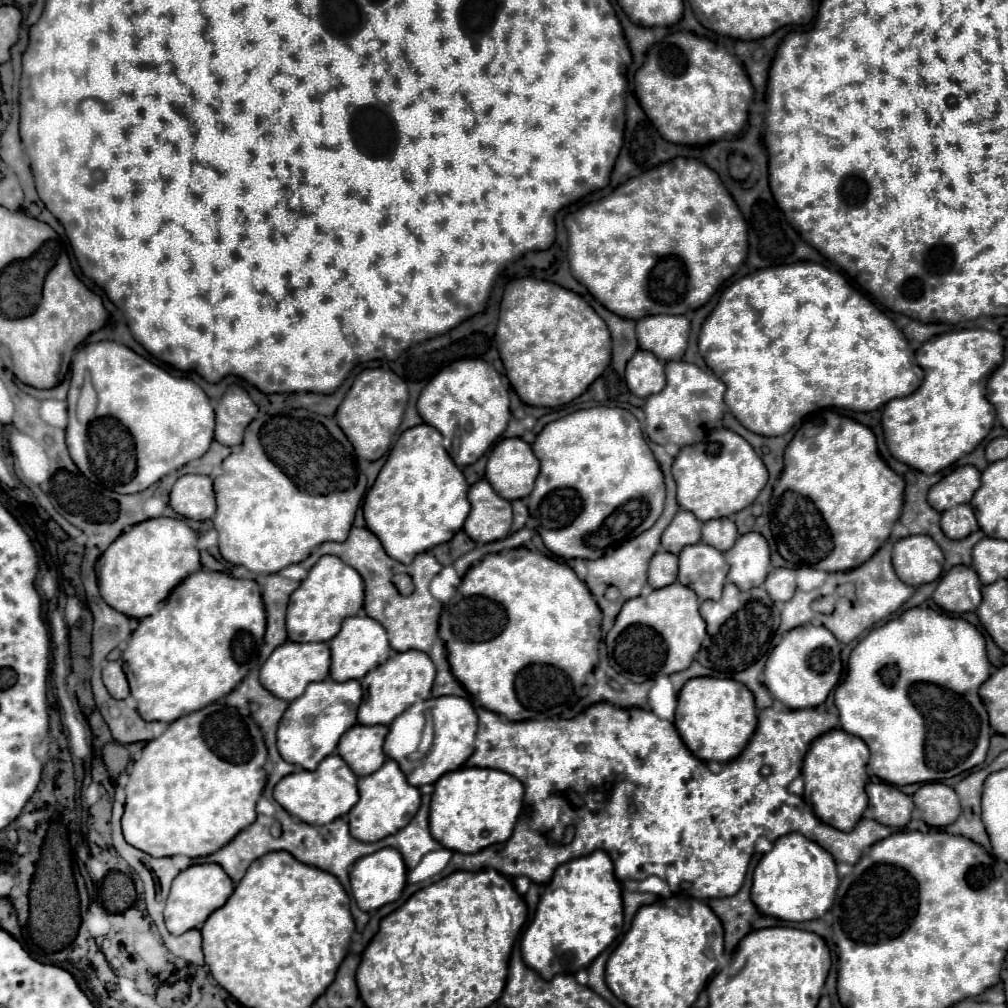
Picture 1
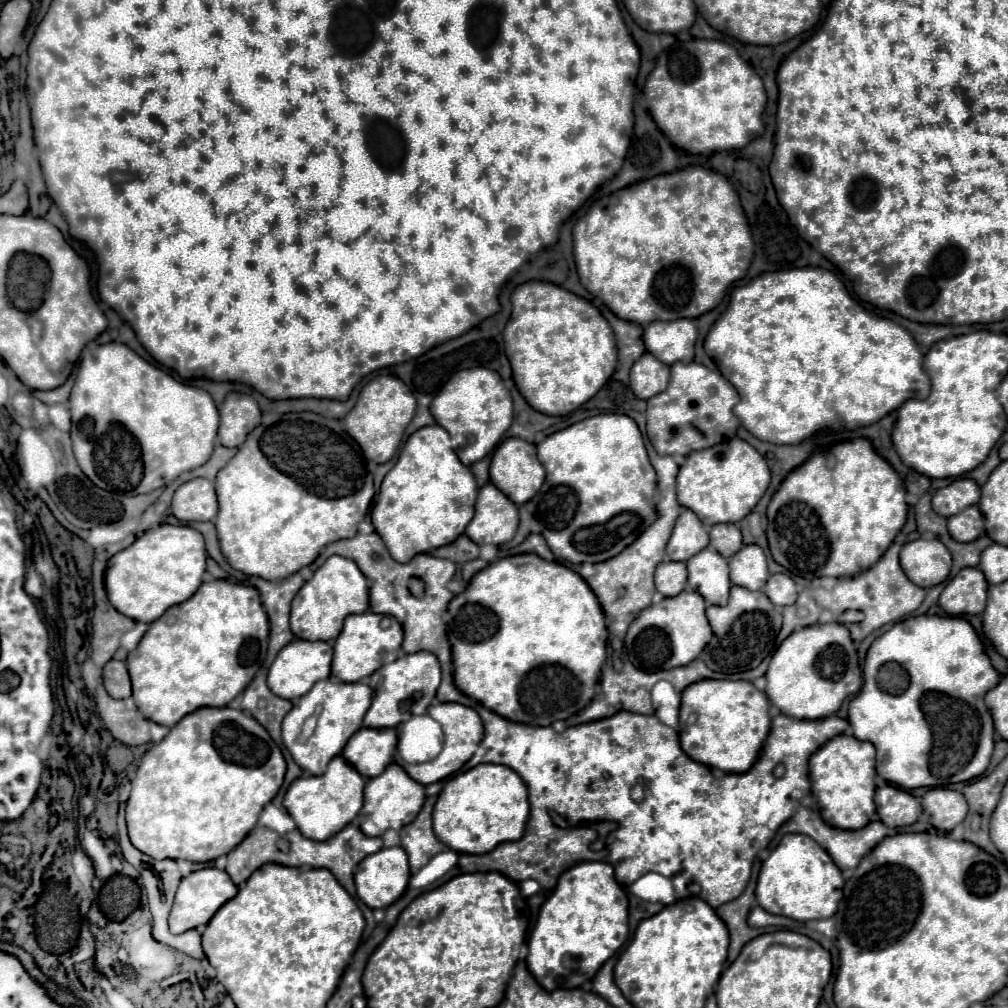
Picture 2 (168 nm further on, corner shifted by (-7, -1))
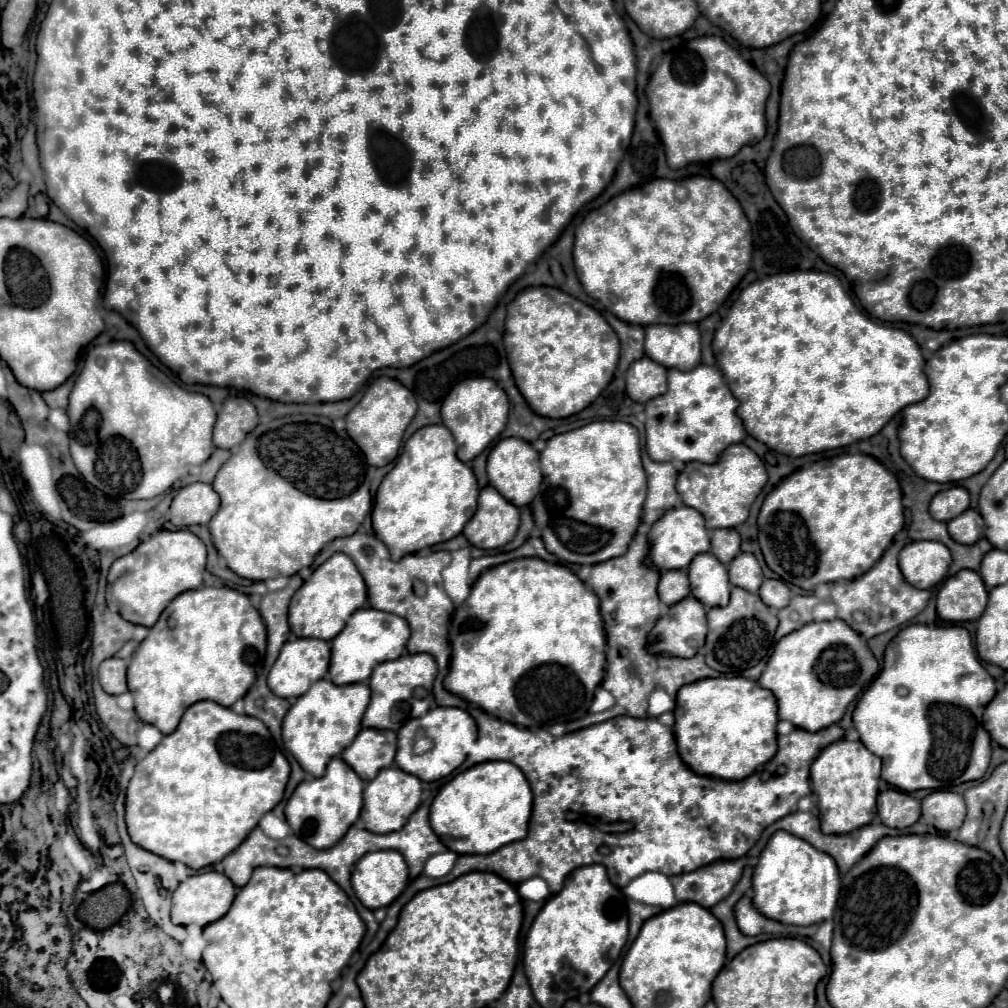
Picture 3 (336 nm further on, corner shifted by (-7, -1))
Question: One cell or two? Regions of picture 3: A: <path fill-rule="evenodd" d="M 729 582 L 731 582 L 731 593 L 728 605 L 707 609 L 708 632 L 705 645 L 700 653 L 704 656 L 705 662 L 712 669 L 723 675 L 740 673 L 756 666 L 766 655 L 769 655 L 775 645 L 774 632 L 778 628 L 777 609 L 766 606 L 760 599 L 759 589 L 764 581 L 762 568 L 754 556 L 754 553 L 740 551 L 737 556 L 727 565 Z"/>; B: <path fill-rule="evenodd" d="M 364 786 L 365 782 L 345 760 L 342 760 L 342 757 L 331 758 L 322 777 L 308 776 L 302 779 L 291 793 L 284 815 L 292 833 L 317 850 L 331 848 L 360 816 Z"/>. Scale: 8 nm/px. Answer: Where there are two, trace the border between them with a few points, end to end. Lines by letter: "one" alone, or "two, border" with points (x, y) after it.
A: two, border (732, 586), (743, 587), (758, 593)
B: one

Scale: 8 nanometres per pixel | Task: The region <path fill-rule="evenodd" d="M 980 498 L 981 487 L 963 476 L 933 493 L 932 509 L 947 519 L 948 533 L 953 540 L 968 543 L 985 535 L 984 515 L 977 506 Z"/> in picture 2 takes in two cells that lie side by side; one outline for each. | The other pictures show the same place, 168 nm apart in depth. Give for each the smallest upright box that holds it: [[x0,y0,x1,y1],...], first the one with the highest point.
[[931,477,981,518],[947,505,985,543]]

